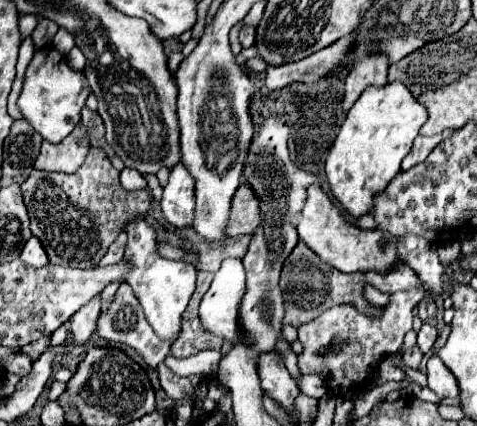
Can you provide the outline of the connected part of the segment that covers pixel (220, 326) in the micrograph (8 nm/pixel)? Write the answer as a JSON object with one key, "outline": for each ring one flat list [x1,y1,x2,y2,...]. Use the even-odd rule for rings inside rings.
{"outline":[[229,257,221,263,219,271,215,273,215,279,209,287,209,291,203,295,201,299,201,305,199,305,199,319,201,319,201,325,203,329,207,329,211,335,217,335,225,341,229,341,231,345,239,343,239,339,245,335,239,325,241,325,241,319,239,319,239,309,241,309,241,301,243,301,243,295,245,295,245,269,243,269,243,263,241,259,235,259,235,257]]}

